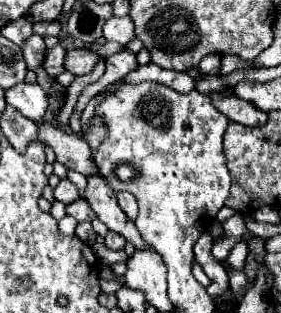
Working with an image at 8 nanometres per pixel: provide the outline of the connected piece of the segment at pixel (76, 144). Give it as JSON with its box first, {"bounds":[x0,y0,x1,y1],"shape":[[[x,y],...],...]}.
{"bounds":[39,123,97,177],"shape":[[[39,123],[39,139],[55,151],[57,161],[63,163],[65,167],[75,169],[85,177],[97,173],[97,167],[91,161],[91,147],[83,143],[85,141],[83,137],[65,133],[63,129],[51,123]]]}

